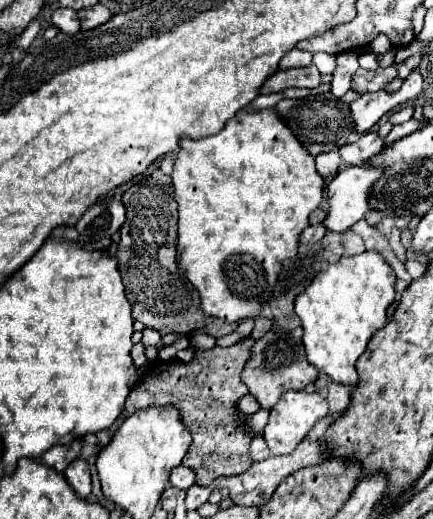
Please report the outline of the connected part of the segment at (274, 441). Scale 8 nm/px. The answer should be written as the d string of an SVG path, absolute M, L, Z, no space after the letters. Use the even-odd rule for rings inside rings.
M302 389L302 391L288 391L280 397L280 401L270 409L270 419L266 427L262 429L262 437L266 439L266 445L270 447L272 455L288 455L294 451L294 447L304 439L304 435L314 427L318 419L328 415L328 403L324 397L320 397L316 391Z

